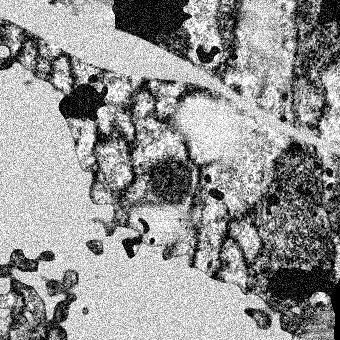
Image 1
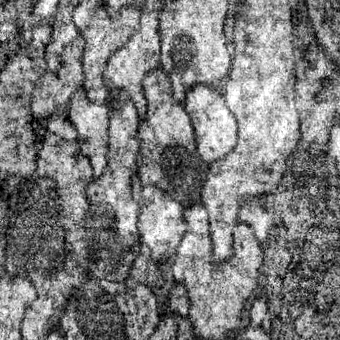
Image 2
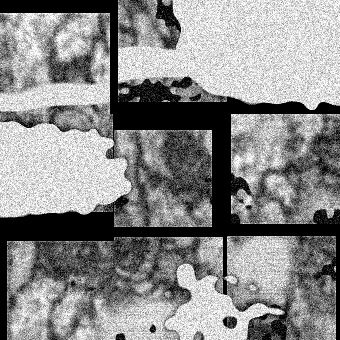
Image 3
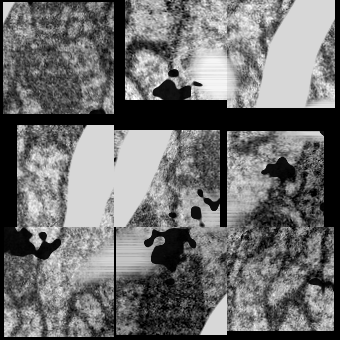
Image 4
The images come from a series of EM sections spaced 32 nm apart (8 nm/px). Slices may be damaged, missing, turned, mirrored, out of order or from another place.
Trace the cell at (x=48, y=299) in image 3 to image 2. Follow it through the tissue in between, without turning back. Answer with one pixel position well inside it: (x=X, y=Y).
(x=0, y=328)

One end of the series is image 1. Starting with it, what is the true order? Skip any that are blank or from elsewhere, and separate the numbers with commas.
1, 4, 2, 3

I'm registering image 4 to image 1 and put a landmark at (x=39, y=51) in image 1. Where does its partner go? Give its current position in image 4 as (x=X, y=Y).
(x=295, y=229)

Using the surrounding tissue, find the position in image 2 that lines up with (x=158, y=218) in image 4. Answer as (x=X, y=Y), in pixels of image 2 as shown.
(x=120, y=226)

